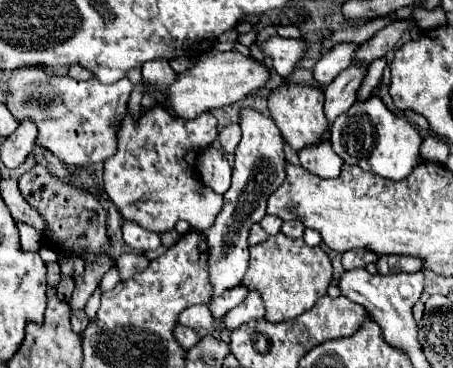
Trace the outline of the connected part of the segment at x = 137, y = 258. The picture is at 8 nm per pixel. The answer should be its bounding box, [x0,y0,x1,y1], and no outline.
[117,252,149,280]

